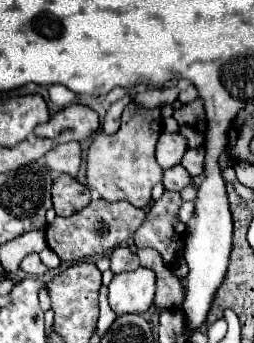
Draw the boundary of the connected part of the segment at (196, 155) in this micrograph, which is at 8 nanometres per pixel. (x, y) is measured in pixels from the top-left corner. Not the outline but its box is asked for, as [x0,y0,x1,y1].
[181,148,205,178]

